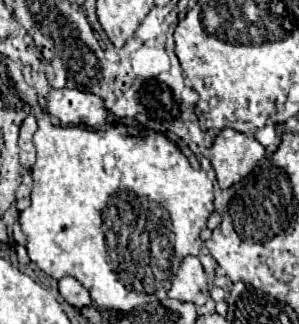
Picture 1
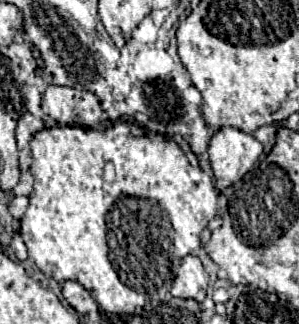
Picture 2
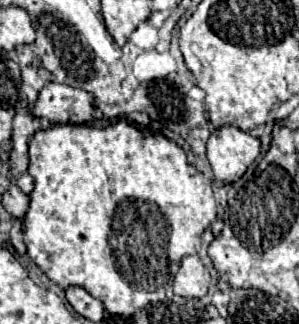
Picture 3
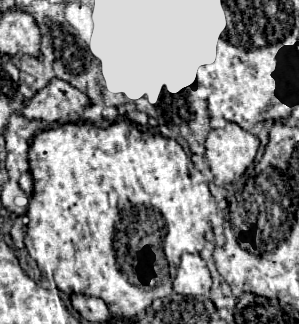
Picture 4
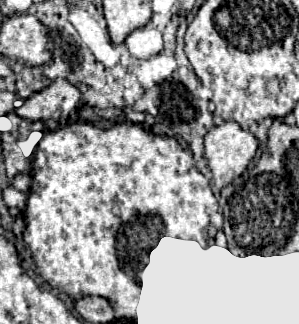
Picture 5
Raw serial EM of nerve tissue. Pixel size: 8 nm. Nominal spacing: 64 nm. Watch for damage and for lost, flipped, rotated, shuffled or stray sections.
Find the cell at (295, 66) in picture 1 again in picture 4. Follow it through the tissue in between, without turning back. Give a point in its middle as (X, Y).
(242, 43)

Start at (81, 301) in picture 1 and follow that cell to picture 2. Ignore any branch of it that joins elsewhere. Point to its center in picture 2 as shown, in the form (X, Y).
(81, 300)

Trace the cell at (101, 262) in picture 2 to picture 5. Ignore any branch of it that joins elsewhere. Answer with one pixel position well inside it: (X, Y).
(96, 197)

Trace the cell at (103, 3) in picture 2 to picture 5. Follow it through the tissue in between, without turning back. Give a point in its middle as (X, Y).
(123, 14)

